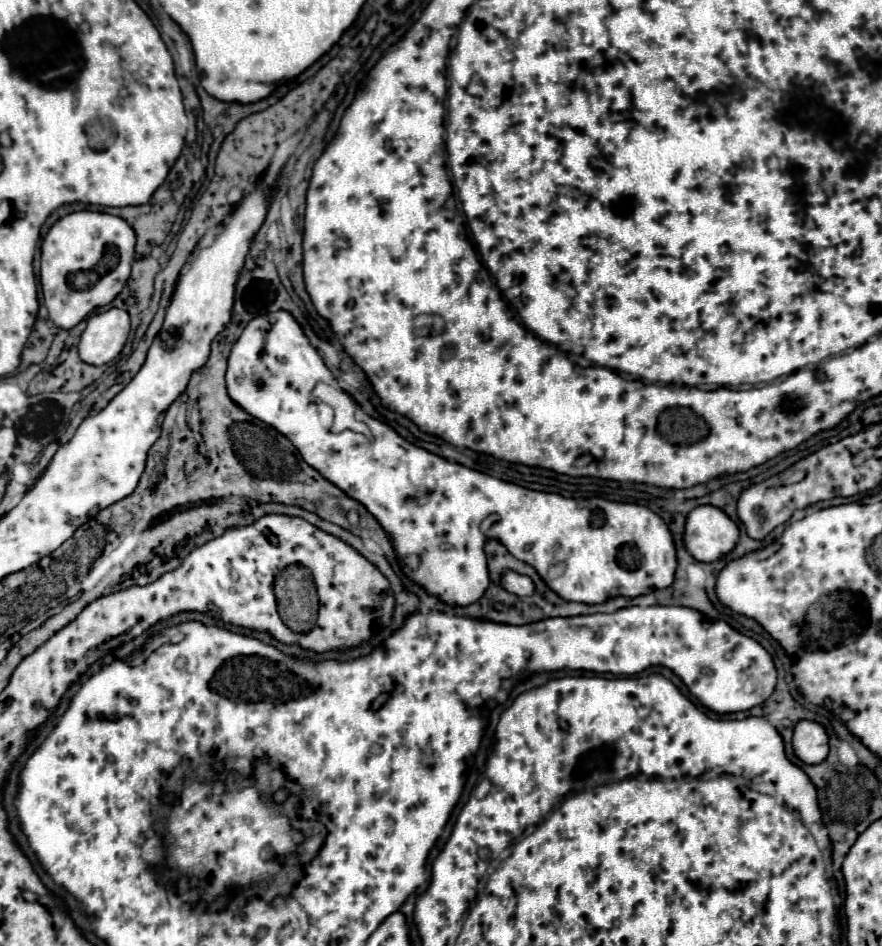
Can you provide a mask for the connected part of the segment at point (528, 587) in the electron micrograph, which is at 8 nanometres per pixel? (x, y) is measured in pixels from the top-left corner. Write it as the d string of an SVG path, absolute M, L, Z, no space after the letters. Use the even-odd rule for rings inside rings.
M508 571L502 577L502 585L506 591L510 591L518 597L528 597L528 595L536 593L536 585L532 583L532 579L526 575L514 575L514 571Z

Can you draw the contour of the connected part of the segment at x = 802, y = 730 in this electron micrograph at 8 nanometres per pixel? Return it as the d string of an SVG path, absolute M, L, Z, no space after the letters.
M800 721L794 727L792 747L794 747L794 755L802 763L816 765L822 763L828 755L828 735L820 723Z

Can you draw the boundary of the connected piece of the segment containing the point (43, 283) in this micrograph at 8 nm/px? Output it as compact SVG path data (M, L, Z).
M76 211L58 219L46 233L41 244L41 267L39 284L48 315L60 329L76 327L90 311L108 305L126 285L130 277L130 263L134 259L134 231L124 219L108 213Z

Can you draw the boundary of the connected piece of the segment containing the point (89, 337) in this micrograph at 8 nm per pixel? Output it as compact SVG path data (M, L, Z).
M124 309L92 315L80 337L78 353L88 365L106 365L120 355L130 337L130 317Z

